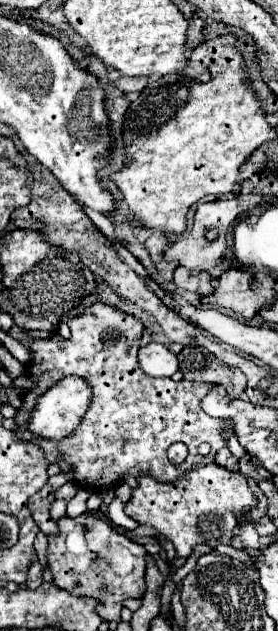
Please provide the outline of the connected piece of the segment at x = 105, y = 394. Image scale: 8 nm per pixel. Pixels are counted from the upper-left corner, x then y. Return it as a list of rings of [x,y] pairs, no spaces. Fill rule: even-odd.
[[[94,302],[90,308],[70,318],[68,326],[72,330],[68,340],[36,340],[30,346],[32,362],[26,368],[38,386],[24,396],[24,408],[20,408],[16,422],[22,426],[22,418],[34,410],[38,394],[46,392],[54,382],[68,376],[80,376],[88,382],[92,390],[90,410],[82,416],[78,430],[74,430],[70,438],[62,438],[62,442],[38,440],[42,448],[48,448],[50,462],[64,460],[74,466],[78,486],[102,490],[122,482],[120,478],[124,474],[138,478],[148,472],[160,482],[172,482],[182,476],[182,468],[170,464],[166,456],[170,444],[184,442],[188,446],[184,472],[200,462],[212,462],[214,454],[226,446],[222,428],[232,422],[216,420],[200,408],[200,400],[210,392],[210,384],[154,378],[138,366],[138,350],[144,330],[144,324],[138,318],[104,302]]]

